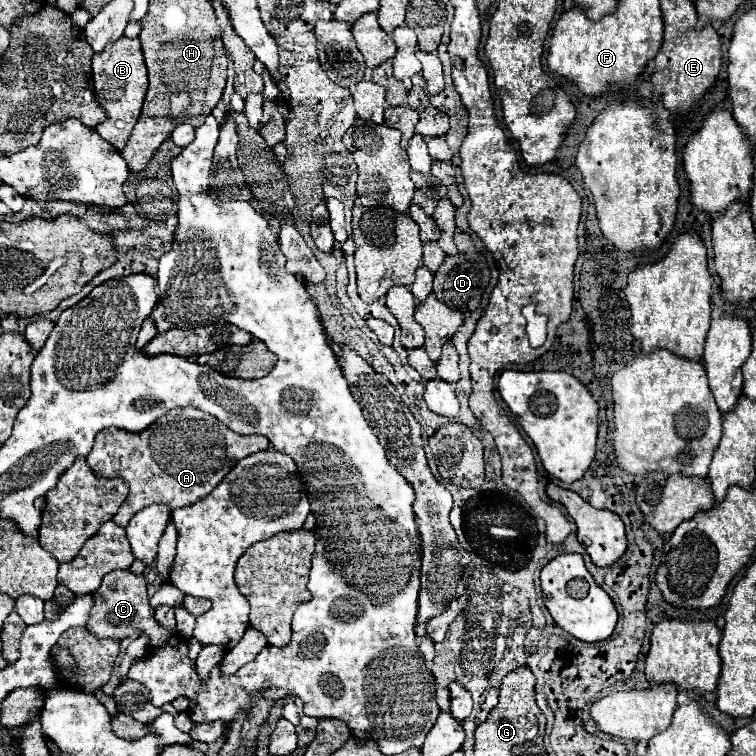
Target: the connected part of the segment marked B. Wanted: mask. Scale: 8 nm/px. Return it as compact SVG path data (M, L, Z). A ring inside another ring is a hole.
M125 38L107 44L107 48L93 56L93 78L97 88L97 100L107 112L107 120L99 124L95 130L103 140L113 144L117 150L123 150L127 144L131 130L141 114L141 106L147 92L147 68L143 62L143 52L139 38Z

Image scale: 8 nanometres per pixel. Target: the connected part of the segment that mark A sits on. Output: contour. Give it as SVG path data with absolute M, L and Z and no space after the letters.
M175 408L137 434L119 428L101 430L95 436L93 450L87 454L87 464L101 478L121 476L127 480L129 498L113 516L113 522L125 528L135 512L151 504L165 504L171 510L195 504L207 496L239 460L267 448L269 440L265 436L241 436L199 408Z

